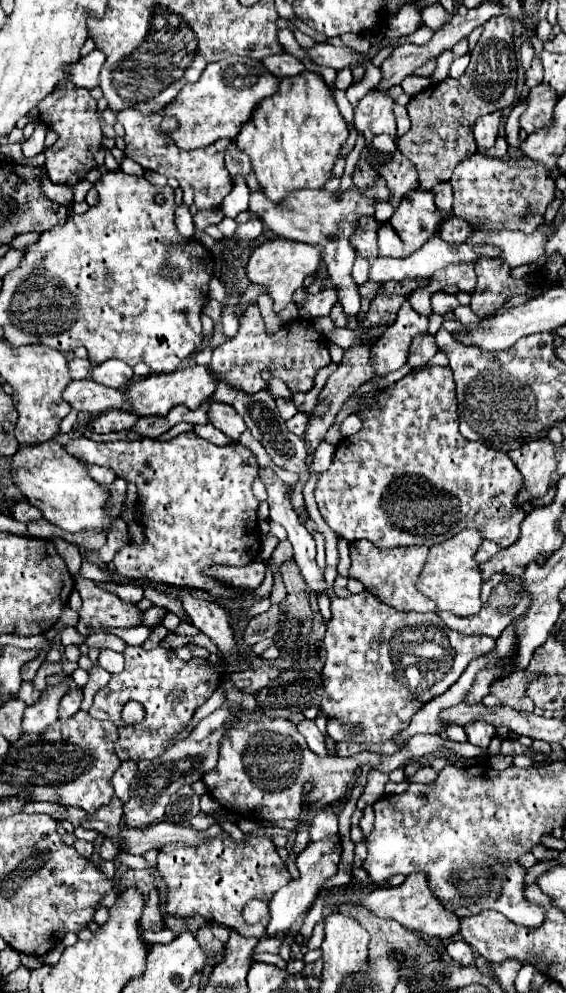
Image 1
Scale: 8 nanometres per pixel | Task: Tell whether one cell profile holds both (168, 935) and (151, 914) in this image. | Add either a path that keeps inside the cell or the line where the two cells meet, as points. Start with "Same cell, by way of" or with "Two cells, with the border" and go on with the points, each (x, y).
Two cells, with the border (143, 938), (143, 931), (151, 930), (152, 932), (158, 932), (165, 927)

